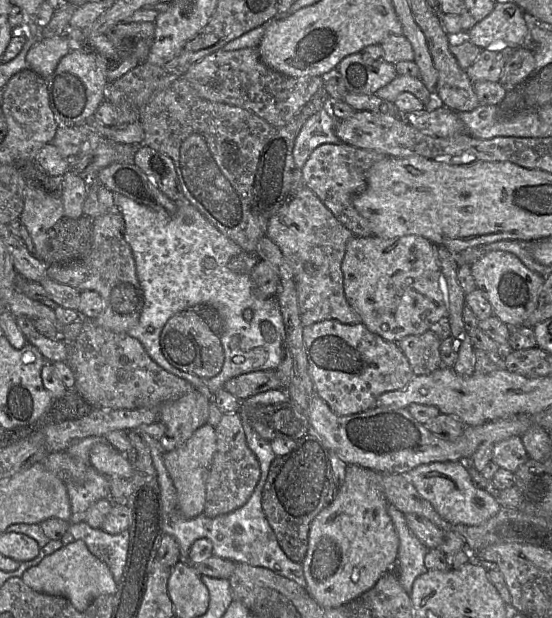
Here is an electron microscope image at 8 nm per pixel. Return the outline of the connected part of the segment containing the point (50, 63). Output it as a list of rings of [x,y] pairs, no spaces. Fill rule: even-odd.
[[[63,33],[60,36],[42,39],[28,51],[27,68],[43,78],[48,78],[53,74],[60,60],[71,50],[74,50],[74,42]]]

